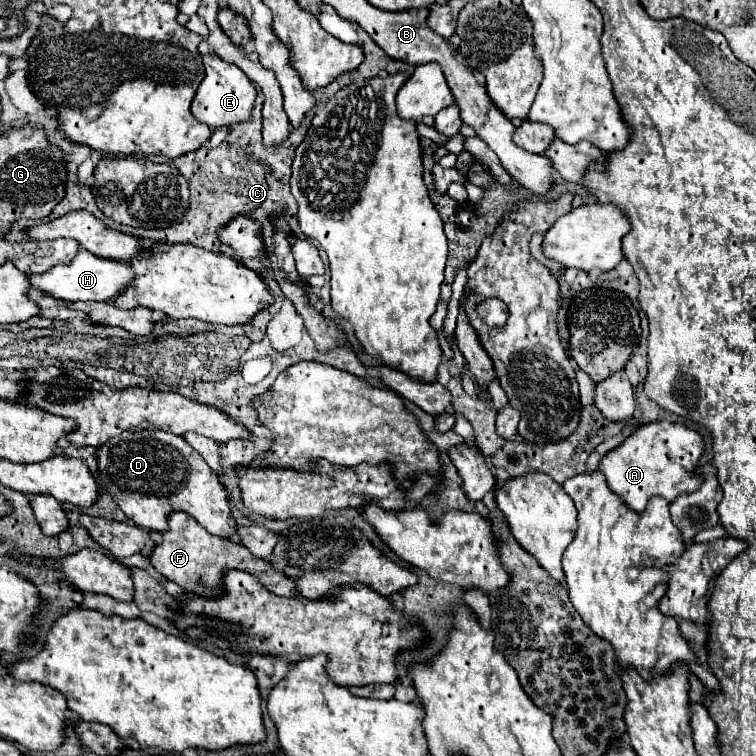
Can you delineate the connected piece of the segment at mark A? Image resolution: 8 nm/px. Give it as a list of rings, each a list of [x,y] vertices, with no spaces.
[[[655,421],[637,427],[619,447],[609,451],[599,463],[599,471],[605,473],[609,489],[619,495],[627,507],[641,513],[651,497],[677,499],[681,493],[693,493],[701,485],[695,477],[695,465],[703,453],[703,439],[697,431],[669,421]]]

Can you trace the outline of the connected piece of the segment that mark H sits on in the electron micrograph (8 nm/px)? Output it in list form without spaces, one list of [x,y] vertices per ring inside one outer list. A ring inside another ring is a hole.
[[[79,249],[71,263],[55,265],[47,273],[41,273],[41,275],[29,275],[31,287],[45,291],[47,295],[53,295],[55,299],[61,299],[67,303],[71,301],[109,301],[119,291],[123,291],[131,283],[131,279],[133,279],[133,273],[127,267],[127,263],[115,261],[115,259],[101,259],[85,249]]]

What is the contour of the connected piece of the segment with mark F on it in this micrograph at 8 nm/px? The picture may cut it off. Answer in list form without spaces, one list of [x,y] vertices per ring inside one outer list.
[[[183,511],[169,513],[169,529],[163,531],[161,535],[163,535],[163,541],[155,545],[153,553],[149,555],[149,561],[163,577],[175,581],[185,591],[193,591],[197,595],[219,595],[221,573],[225,569],[239,569],[257,577],[263,587],[267,587],[269,591],[277,595],[287,595],[287,597],[297,595],[293,581],[283,571],[275,571],[269,561],[251,555],[251,551],[243,547],[241,543],[231,543],[223,537],[209,535],[191,515]]]

